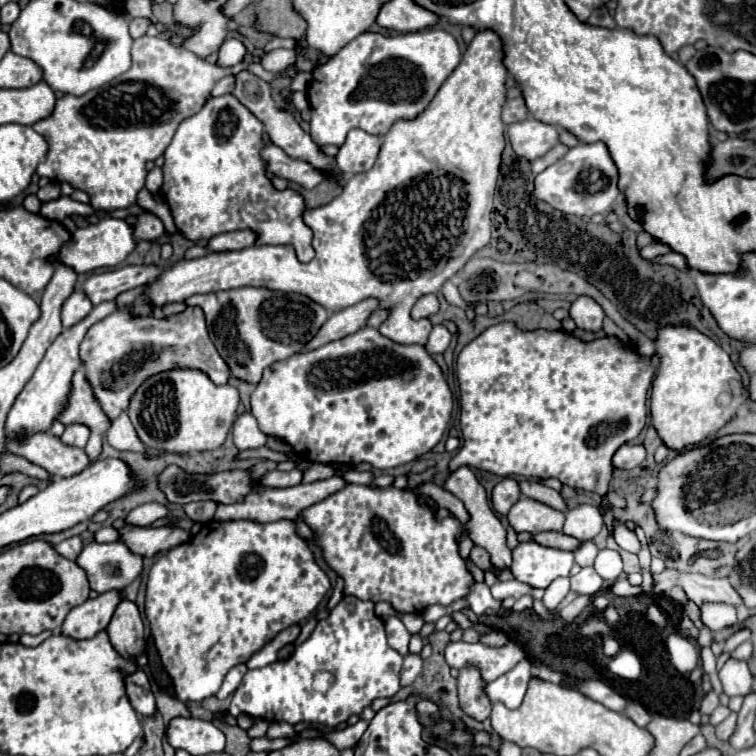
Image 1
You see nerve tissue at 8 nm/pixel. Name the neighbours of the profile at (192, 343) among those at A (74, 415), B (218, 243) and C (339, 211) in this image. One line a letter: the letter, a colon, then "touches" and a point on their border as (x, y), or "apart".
A: touches (95, 394)
B: apart
C: touches (136, 315)

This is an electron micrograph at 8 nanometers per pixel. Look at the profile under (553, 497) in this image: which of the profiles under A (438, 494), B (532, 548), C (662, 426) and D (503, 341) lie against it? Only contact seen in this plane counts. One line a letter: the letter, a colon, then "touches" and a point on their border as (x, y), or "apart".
A: apart
B: apart
C: apart
D: touches (530, 479)

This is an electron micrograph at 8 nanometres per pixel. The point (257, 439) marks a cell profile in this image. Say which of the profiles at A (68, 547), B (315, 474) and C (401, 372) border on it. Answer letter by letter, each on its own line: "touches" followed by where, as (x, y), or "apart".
A: apart
B: apart
C: touches (258, 425)

